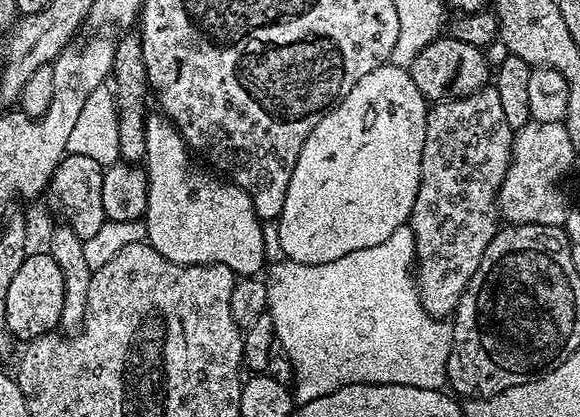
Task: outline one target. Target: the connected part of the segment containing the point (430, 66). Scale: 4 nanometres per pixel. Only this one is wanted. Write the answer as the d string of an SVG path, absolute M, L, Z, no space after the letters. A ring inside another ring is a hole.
M440 35L433 43L426 45L421 55L413 59L409 72L413 83L417 83L417 91L421 91L421 95L429 103L473 95L478 89L488 88L493 77L486 52L473 43L462 42L452 35Z

